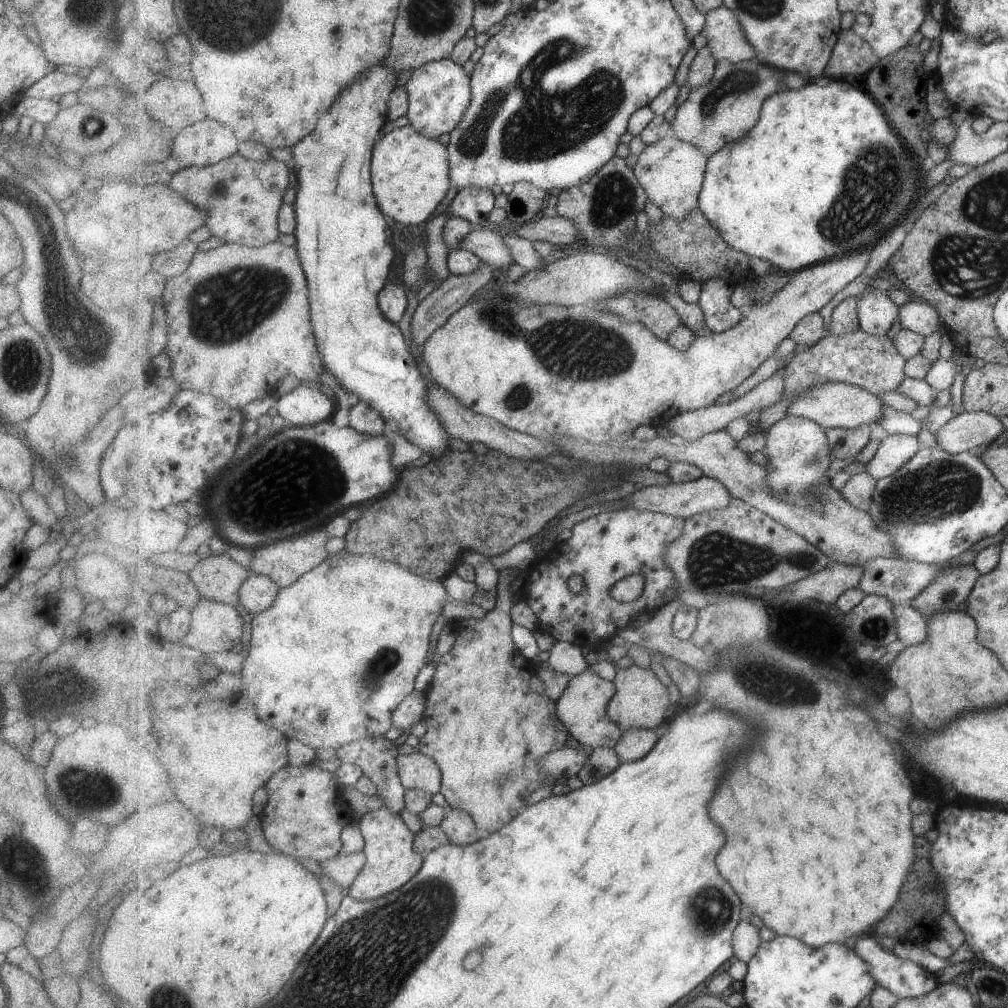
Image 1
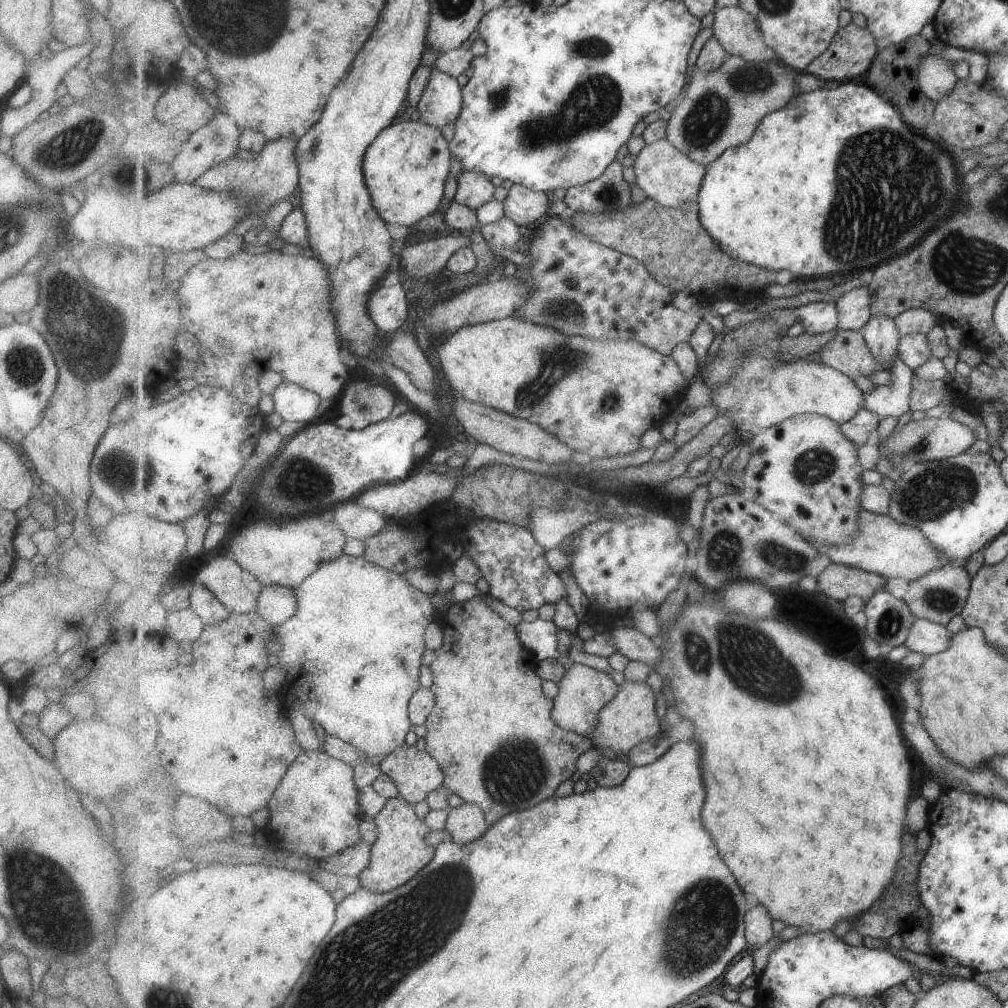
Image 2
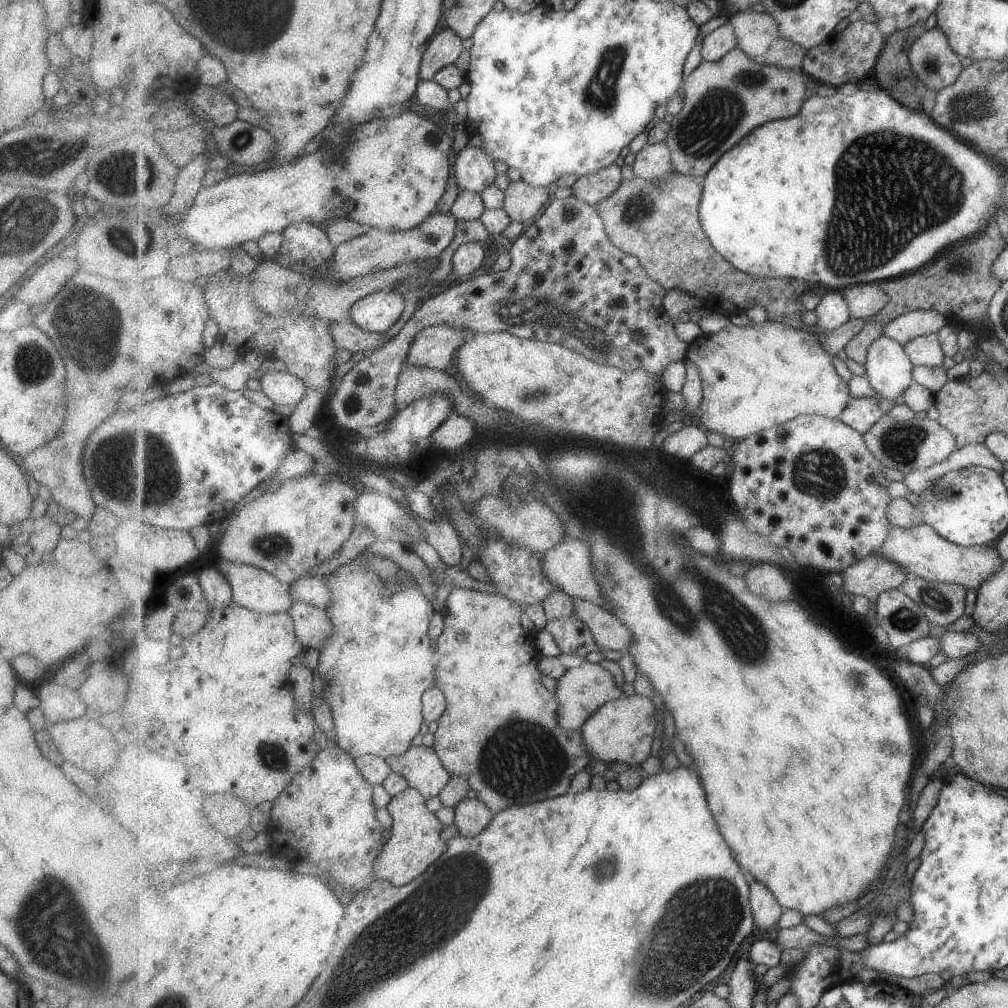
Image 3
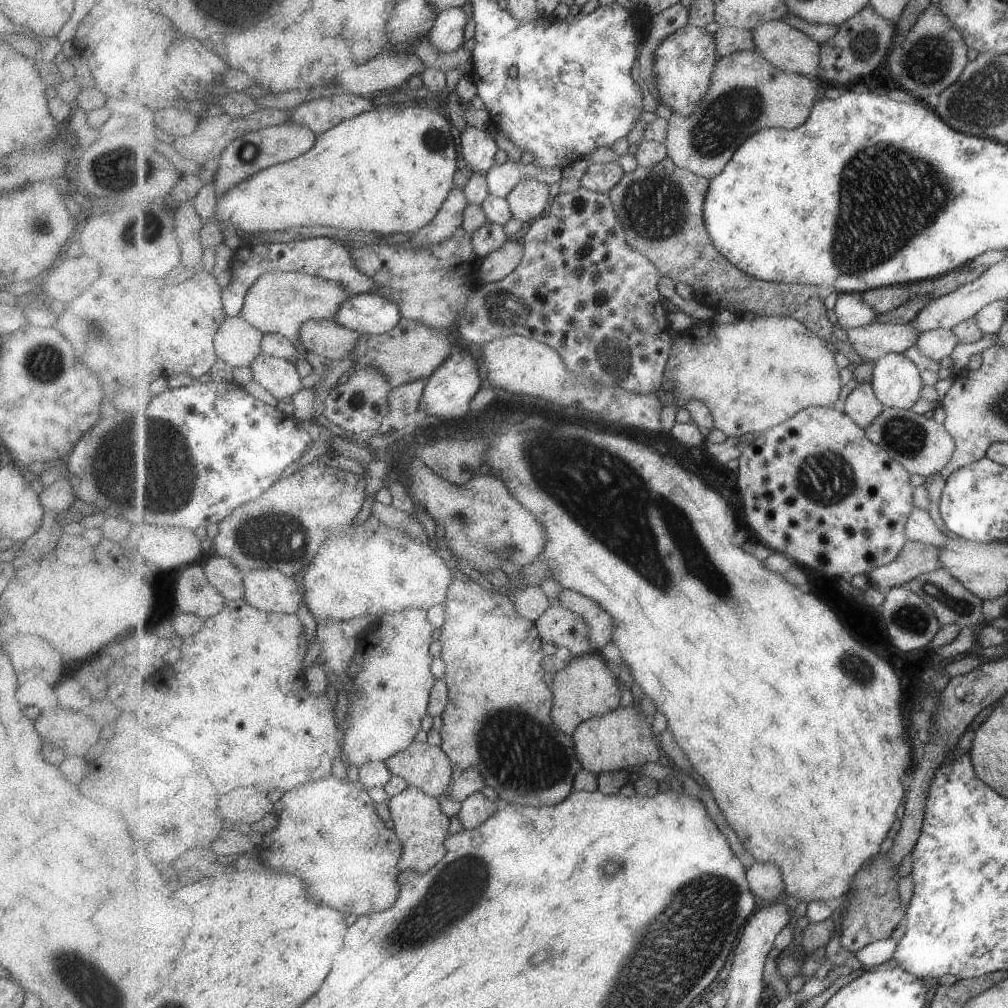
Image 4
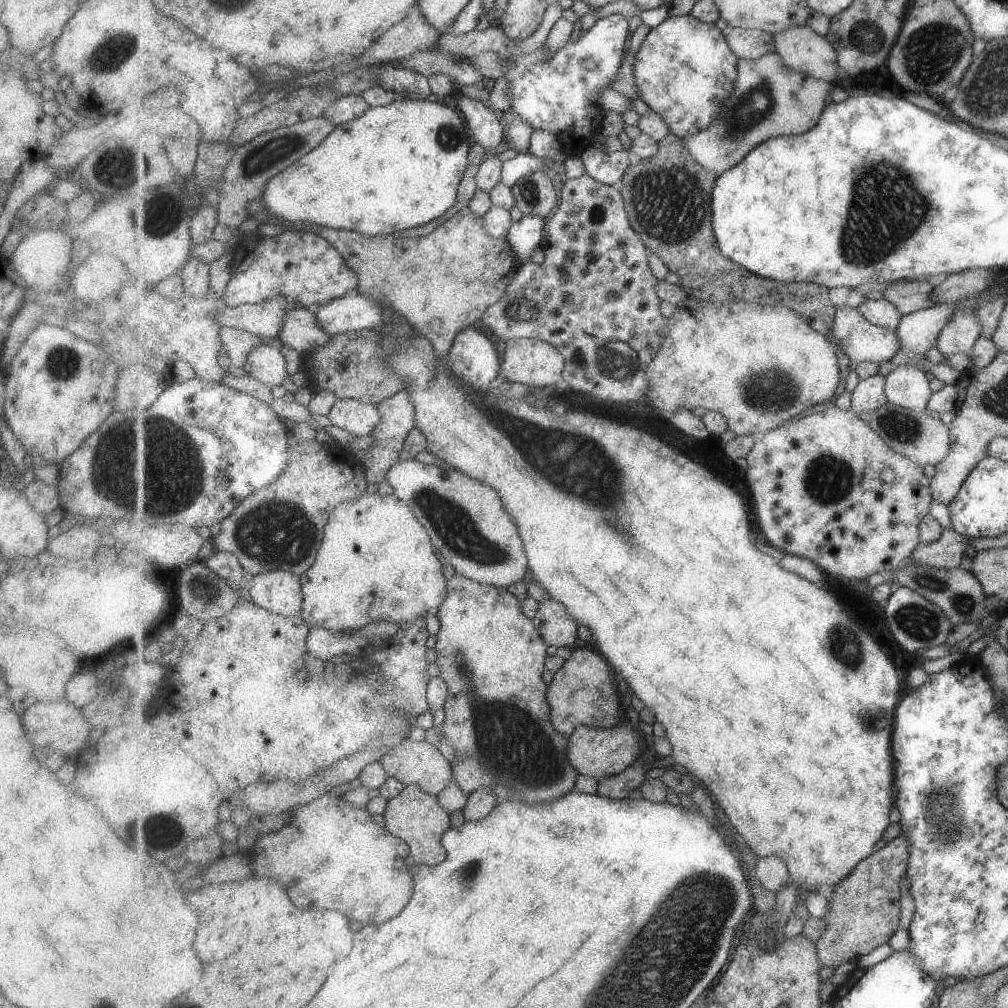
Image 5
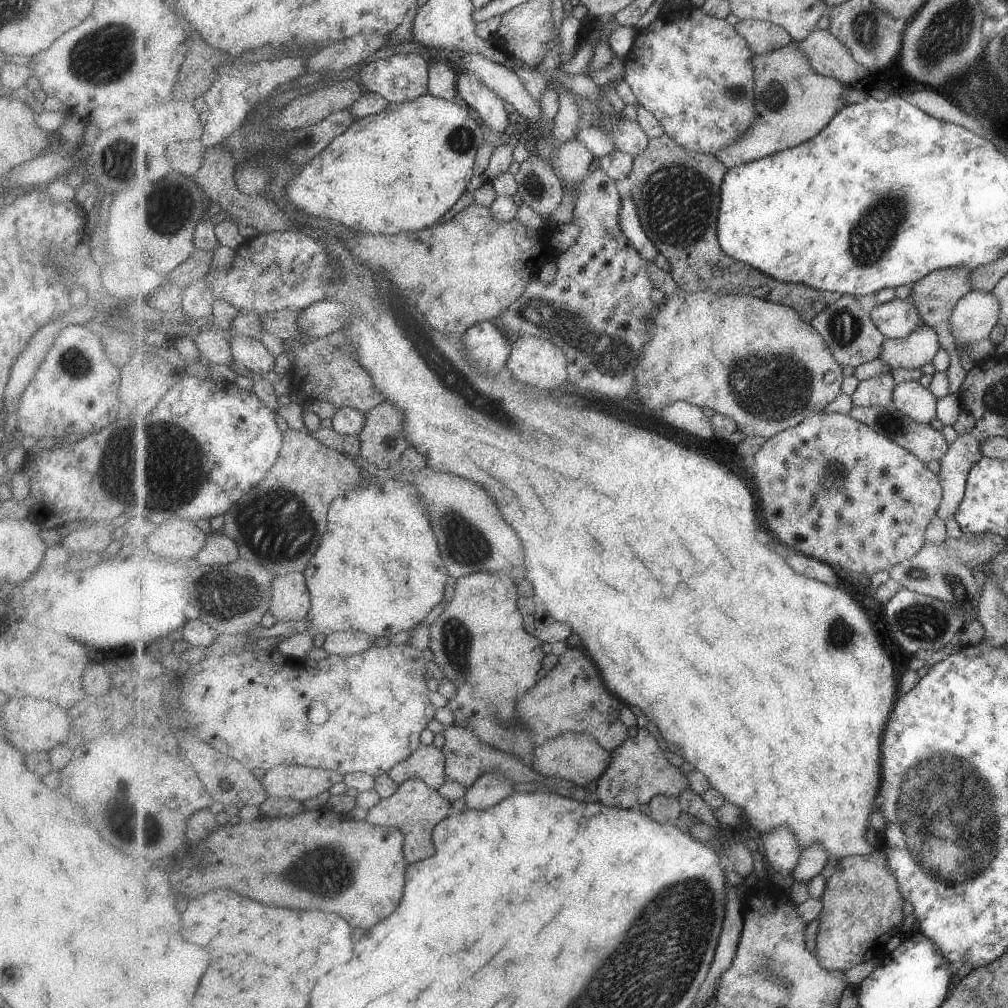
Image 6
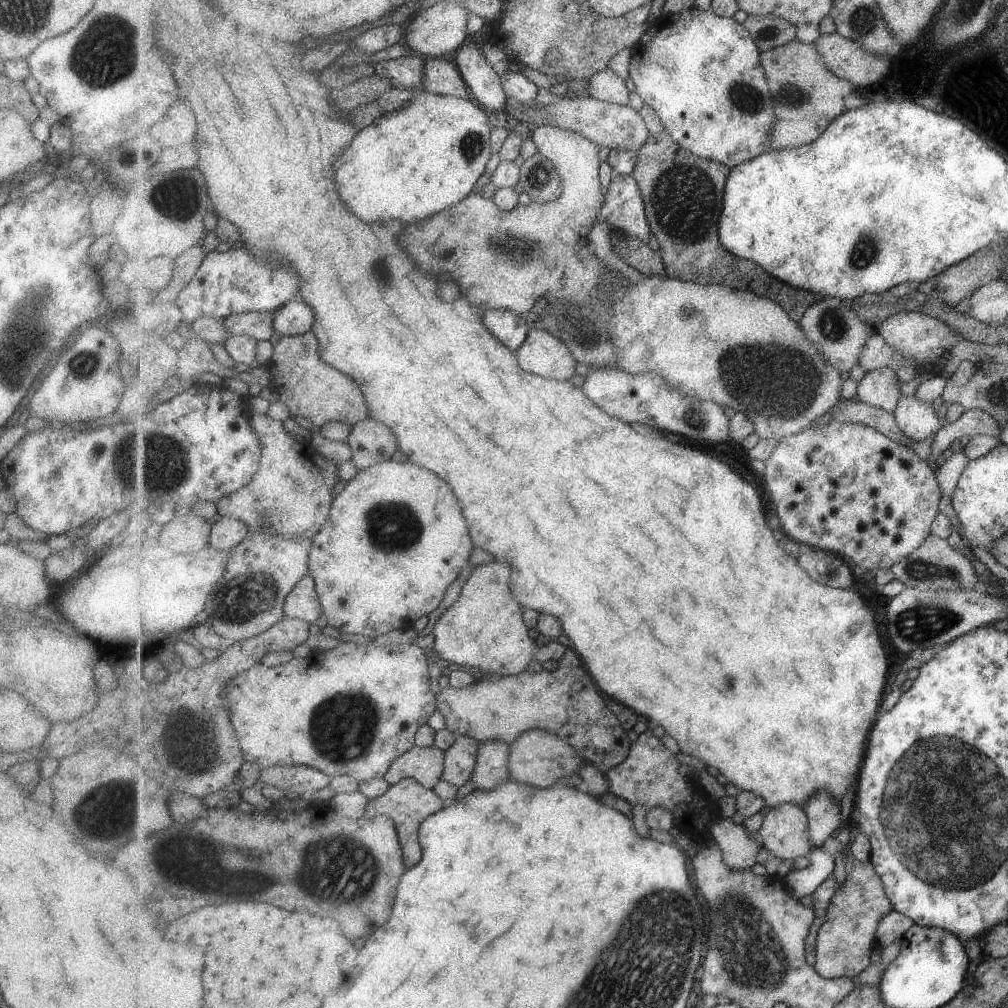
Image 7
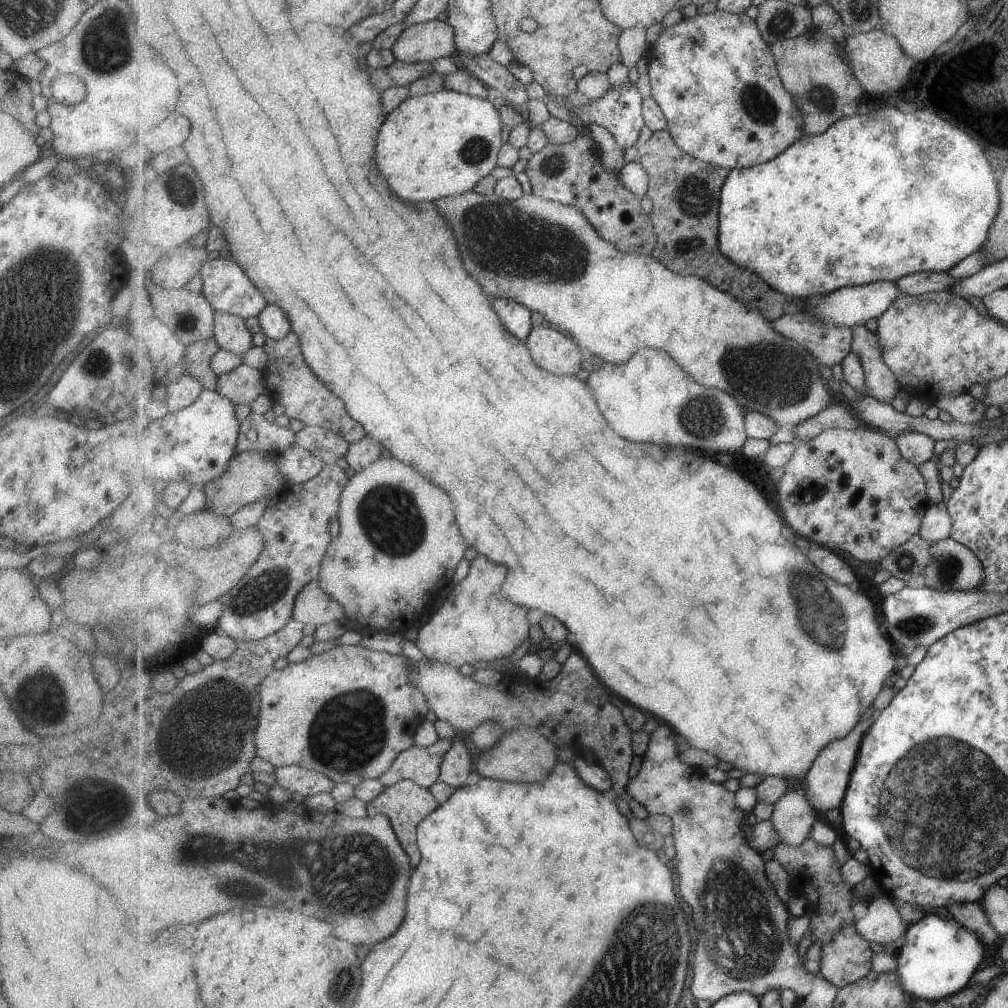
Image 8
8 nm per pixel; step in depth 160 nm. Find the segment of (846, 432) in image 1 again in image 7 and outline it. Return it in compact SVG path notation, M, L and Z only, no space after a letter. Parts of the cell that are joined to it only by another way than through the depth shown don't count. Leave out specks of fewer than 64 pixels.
M881 368L867 372L867 376L858 384L854 399L870 406L894 412L901 397L901 382L896 370Z

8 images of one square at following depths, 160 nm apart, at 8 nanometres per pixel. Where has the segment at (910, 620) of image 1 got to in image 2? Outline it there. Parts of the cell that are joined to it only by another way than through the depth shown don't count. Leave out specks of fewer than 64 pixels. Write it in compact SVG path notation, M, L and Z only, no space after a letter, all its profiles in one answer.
M917 619L910 630L905 644L915 652L936 655L943 652L950 644L952 634L946 626L927 619Z

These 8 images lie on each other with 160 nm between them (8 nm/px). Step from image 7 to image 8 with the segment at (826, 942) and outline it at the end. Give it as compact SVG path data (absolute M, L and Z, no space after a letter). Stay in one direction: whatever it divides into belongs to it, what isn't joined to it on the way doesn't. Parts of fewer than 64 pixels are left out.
M847 922L822 948L822 974L837 988L845 988L872 972L873 954L871 940L863 938L857 922Z

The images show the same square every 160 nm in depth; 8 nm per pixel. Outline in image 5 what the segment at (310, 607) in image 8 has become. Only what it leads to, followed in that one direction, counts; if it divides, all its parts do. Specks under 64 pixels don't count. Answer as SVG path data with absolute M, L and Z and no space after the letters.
M269 571L250 577L249 594L260 607L286 617L299 615L303 606L301 578L289 571Z

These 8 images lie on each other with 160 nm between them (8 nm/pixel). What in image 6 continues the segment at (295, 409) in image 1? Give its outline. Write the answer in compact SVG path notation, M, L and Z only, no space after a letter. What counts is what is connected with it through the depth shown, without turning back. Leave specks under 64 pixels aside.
M239 334L232 342L234 352L234 364L236 367L243 366L252 372L255 377L272 377L273 366L277 351L265 348L265 344L255 339L255 336Z

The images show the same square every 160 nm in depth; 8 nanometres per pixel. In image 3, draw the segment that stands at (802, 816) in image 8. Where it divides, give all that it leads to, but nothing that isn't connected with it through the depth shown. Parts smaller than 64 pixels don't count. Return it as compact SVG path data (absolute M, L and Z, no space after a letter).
M753 880L751 884L750 901L756 926L763 930L775 926L785 912L778 896L775 896L775 893L759 880Z

